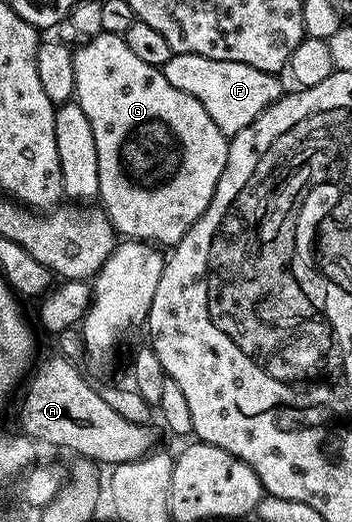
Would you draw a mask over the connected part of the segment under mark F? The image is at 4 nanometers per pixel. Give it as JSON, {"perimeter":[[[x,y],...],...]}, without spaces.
{"perimeter":[[[197,53],[172,54],[161,68],[165,81],[189,97],[197,97],[213,117],[217,129],[230,137],[249,125],[269,105],[285,94],[285,86],[278,74],[253,69],[253,65],[241,65],[241,61],[213,61],[213,57],[201,57]]]}

